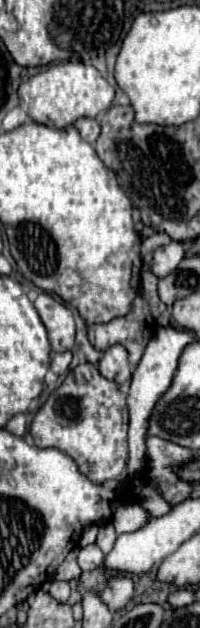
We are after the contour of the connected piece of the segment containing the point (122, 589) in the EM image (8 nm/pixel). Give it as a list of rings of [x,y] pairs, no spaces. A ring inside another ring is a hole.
[[[115,574],[109,578],[105,590],[101,592],[101,602],[105,602],[105,606],[109,606],[109,610],[119,612],[121,608],[127,606],[131,596],[133,596],[131,578],[125,574]]]

